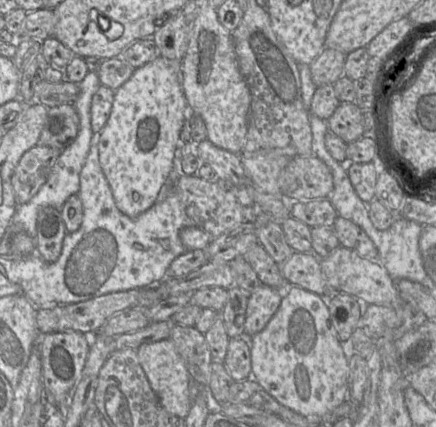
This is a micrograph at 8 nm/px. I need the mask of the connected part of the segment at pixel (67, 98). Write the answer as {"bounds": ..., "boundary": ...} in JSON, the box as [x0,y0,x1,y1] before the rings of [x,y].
{"bounds":[25,80,79,108],"boundary":[[[68,80],[59,83],[42,81],[36,86],[31,101],[25,103],[29,106],[43,104],[48,108],[52,108],[66,103],[73,103],[79,91],[78,84]]]}

